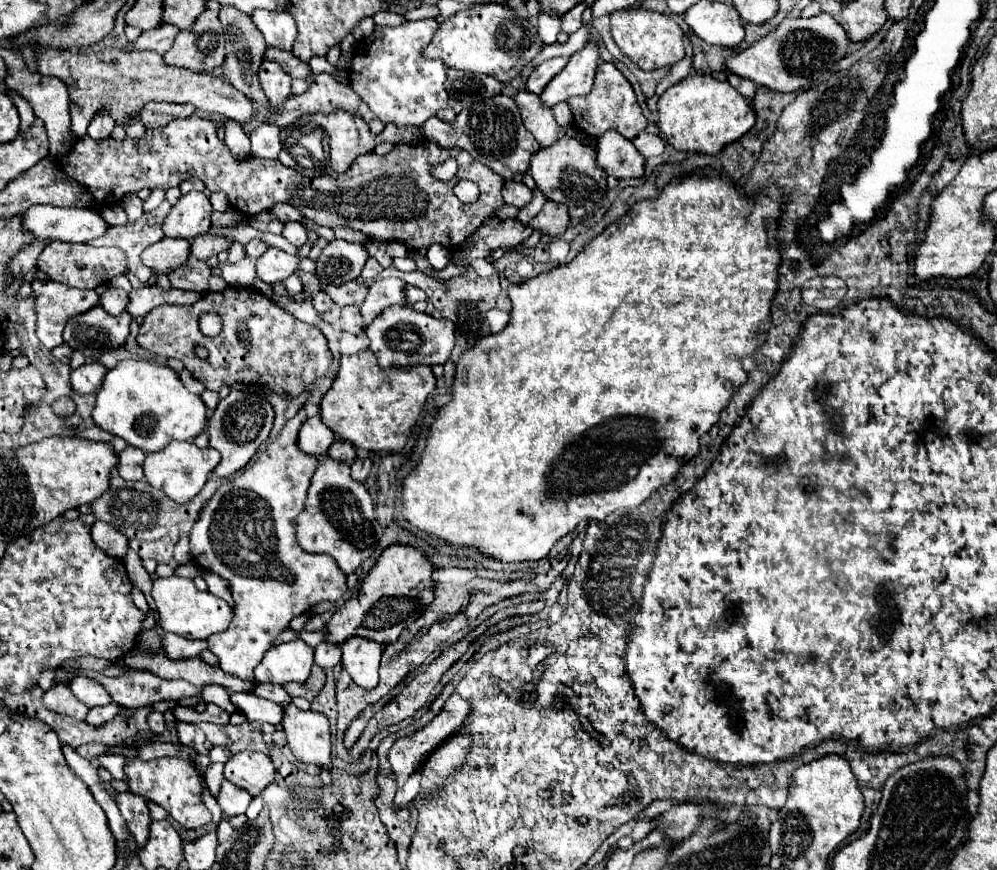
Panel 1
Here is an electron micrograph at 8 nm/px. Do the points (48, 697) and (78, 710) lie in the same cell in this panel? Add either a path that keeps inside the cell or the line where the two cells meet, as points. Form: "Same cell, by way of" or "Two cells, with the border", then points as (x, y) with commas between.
Same cell, by way of (63, 703)

